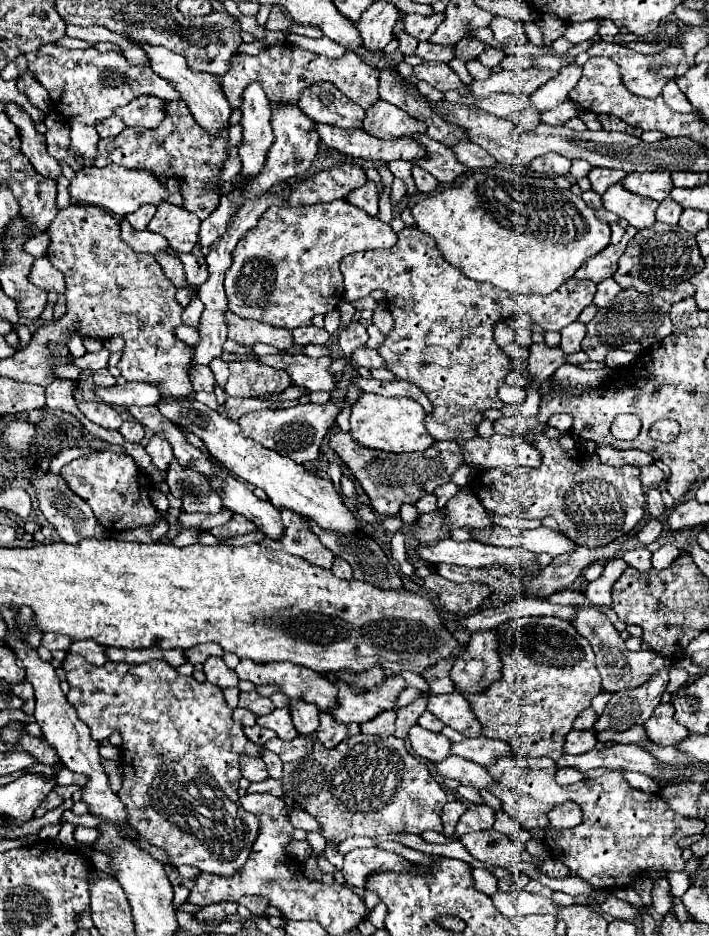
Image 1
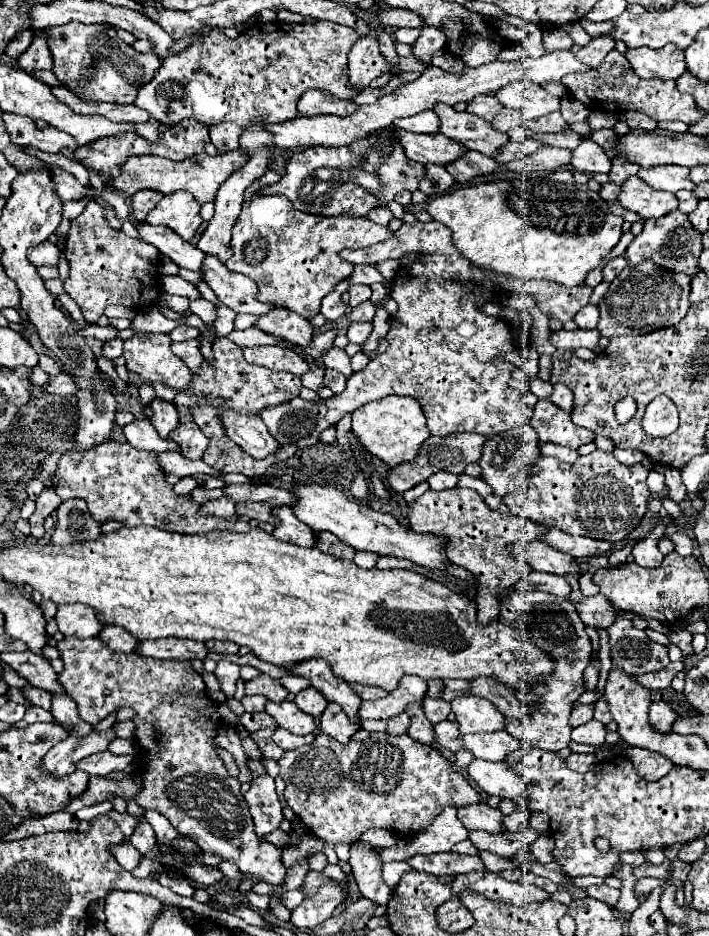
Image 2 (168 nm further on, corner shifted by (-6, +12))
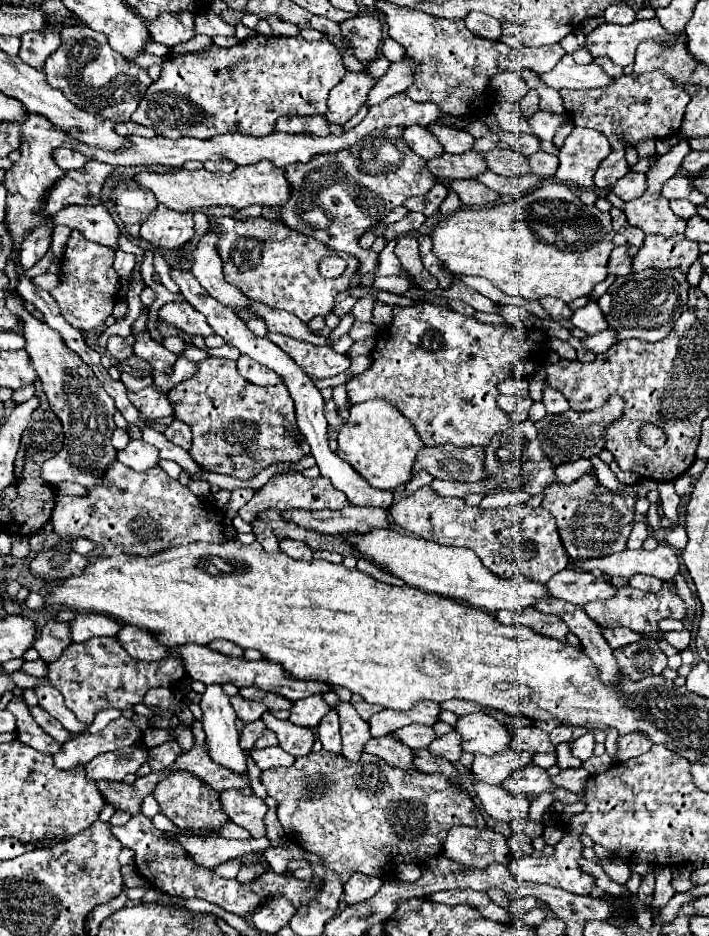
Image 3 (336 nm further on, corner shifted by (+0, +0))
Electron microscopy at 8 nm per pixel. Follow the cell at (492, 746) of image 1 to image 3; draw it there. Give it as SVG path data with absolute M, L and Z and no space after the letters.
M507 747L505 751L497 753L497 755L481 755L475 753L475 761L471 765L471 773L491 785L501 785L513 771L517 771L519 767L531 763L529 753L525 751L517 751L513 747Z

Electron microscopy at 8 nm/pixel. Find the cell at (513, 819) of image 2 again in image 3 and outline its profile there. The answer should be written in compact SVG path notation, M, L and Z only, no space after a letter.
M513 833L509 839L509 849L513 855L529 855L533 851L531 847L531 839L525 835L525 833Z

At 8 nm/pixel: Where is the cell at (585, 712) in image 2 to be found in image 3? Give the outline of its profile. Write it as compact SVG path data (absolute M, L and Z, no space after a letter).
M565 725L555 727L555 729L549 733L549 739L551 739L555 745L557 745L557 743L561 743L561 741L569 743L569 741L573 739L573 729L571 729L571 727L565 727Z

